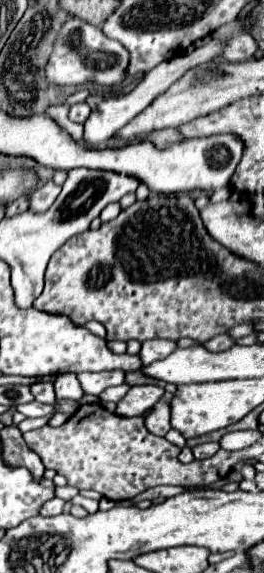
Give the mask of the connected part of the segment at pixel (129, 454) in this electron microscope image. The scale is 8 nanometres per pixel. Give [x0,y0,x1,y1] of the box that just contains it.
[23,403,243,501]

